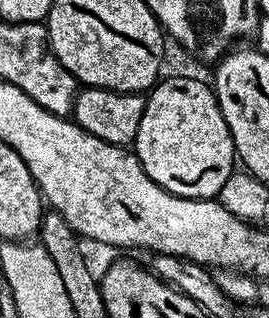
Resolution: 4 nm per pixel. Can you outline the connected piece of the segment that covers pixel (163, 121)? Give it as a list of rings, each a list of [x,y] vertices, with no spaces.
[[[180,77],[161,79],[147,93],[134,151],[158,186],[191,200],[219,197],[238,160],[215,91],[207,83]]]

